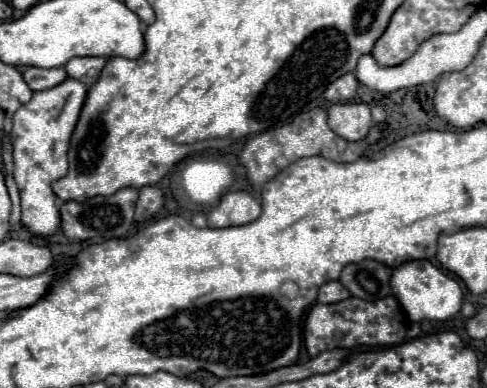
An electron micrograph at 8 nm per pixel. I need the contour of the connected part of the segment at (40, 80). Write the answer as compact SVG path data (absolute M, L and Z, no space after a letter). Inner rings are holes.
M27 67L23 71L23 77L25 77L25 81L27 81L31 91L43 91L43 89L51 89L51 87L59 85L61 81L65 81L67 71L63 67L55 67L55 69Z

